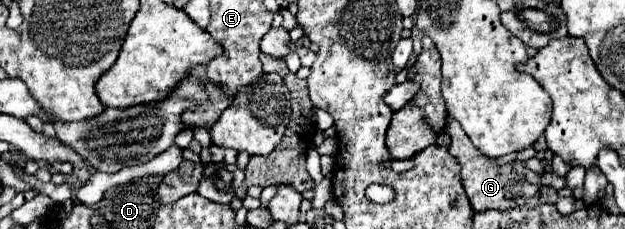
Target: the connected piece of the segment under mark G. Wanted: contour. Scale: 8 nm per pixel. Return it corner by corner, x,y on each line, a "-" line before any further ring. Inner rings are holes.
447,119
447,127
445,133
451,135
451,145
449,145
449,153
453,155
453,159
457,159
457,163
461,165
461,179
463,179
463,187
465,193
469,197
469,203
473,207
473,211
487,211
487,209
513,209
523,205
529,197
537,195
537,191
541,189
539,185
539,177
537,173
529,171
521,161
513,161
509,165
495,165
493,159
485,157
479,153
479,149
471,143
471,139
465,135
465,131
461,129
461,125
455,119

